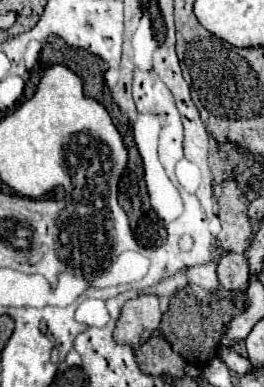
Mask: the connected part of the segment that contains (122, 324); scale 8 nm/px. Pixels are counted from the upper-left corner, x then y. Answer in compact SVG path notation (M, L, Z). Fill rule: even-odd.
M154 294L128 300L116 324L114 340L118 344L128 344L132 348L142 346L150 336L158 332L160 318L162 318L158 304L160 300Z

